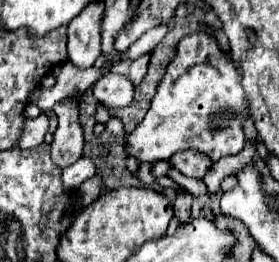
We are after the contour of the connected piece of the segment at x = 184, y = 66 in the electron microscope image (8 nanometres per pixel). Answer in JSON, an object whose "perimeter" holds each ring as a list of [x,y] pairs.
{"perimeter":[[[190,34],[182,38],[150,110],[126,138],[126,154],[138,162],[166,160],[166,148],[196,148],[212,162],[238,154],[244,146],[242,122],[250,118],[240,78],[230,54],[224,54],[212,36]]]}

